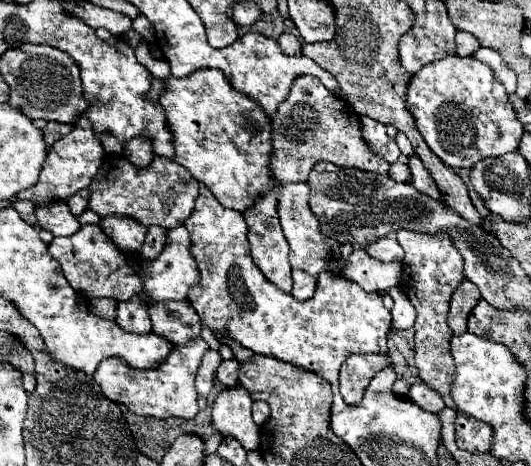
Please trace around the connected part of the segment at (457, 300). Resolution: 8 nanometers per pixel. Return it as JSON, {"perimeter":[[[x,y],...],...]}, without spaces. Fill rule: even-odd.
{"perimeter":[[[464,279],[453,293],[450,301],[450,310],[447,316],[448,325],[454,336],[467,331],[467,321],[470,311],[480,301],[480,291],[474,283]]]}

